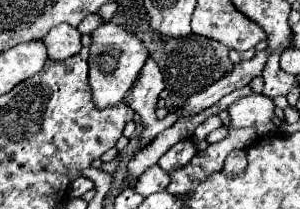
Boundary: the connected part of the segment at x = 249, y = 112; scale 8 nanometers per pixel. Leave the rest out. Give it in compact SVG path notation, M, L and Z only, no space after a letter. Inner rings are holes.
M249 95L239 99L229 107L231 129L237 127L253 127L259 135L269 135L275 131L275 103L267 95Z

